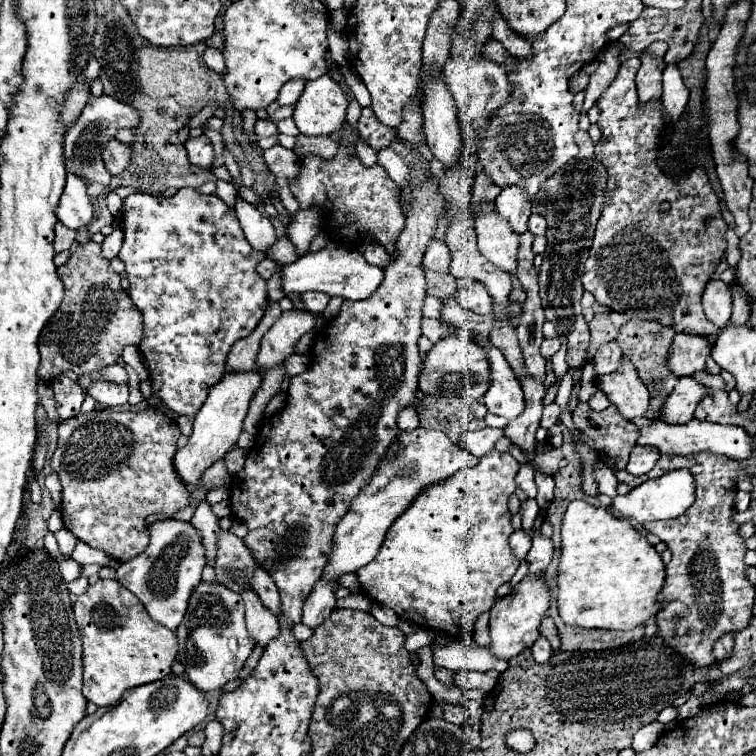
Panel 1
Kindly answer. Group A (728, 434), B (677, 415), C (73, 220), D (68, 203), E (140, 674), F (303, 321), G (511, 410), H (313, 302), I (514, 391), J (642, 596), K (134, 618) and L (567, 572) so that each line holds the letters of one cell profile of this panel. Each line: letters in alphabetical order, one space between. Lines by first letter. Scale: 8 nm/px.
A
B
C D
E K
F
G I
H
J L

